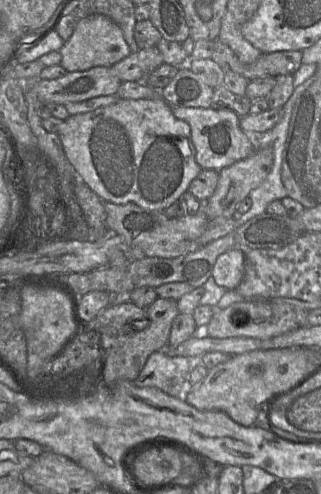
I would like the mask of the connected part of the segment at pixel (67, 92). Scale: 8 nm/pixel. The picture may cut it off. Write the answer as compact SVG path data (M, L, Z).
M97 66L85 71L68 72L53 80L36 79L33 89L42 103L65 105L114 95L121 83L111 67Z

